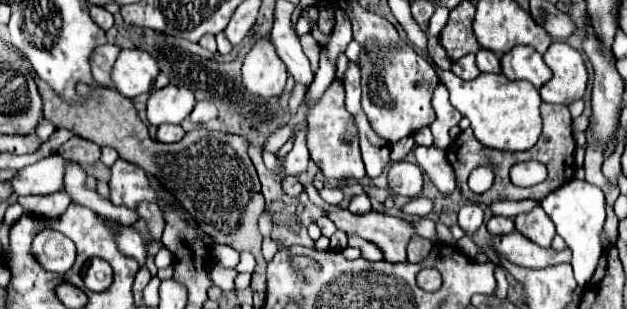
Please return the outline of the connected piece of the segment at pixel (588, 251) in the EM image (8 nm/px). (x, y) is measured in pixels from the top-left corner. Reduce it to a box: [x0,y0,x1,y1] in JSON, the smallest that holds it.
[541,180,605,286]

